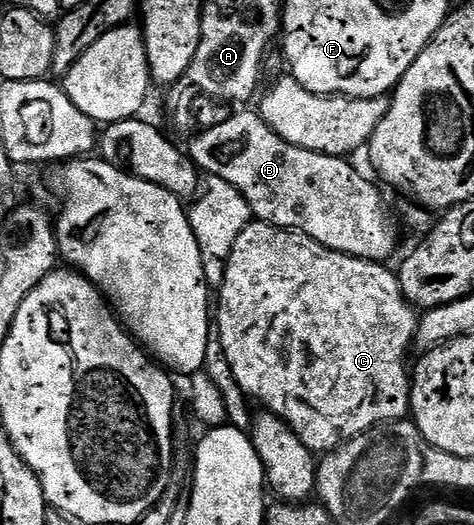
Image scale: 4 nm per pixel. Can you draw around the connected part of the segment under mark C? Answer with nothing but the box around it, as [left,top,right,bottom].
[216,222,419,454]

